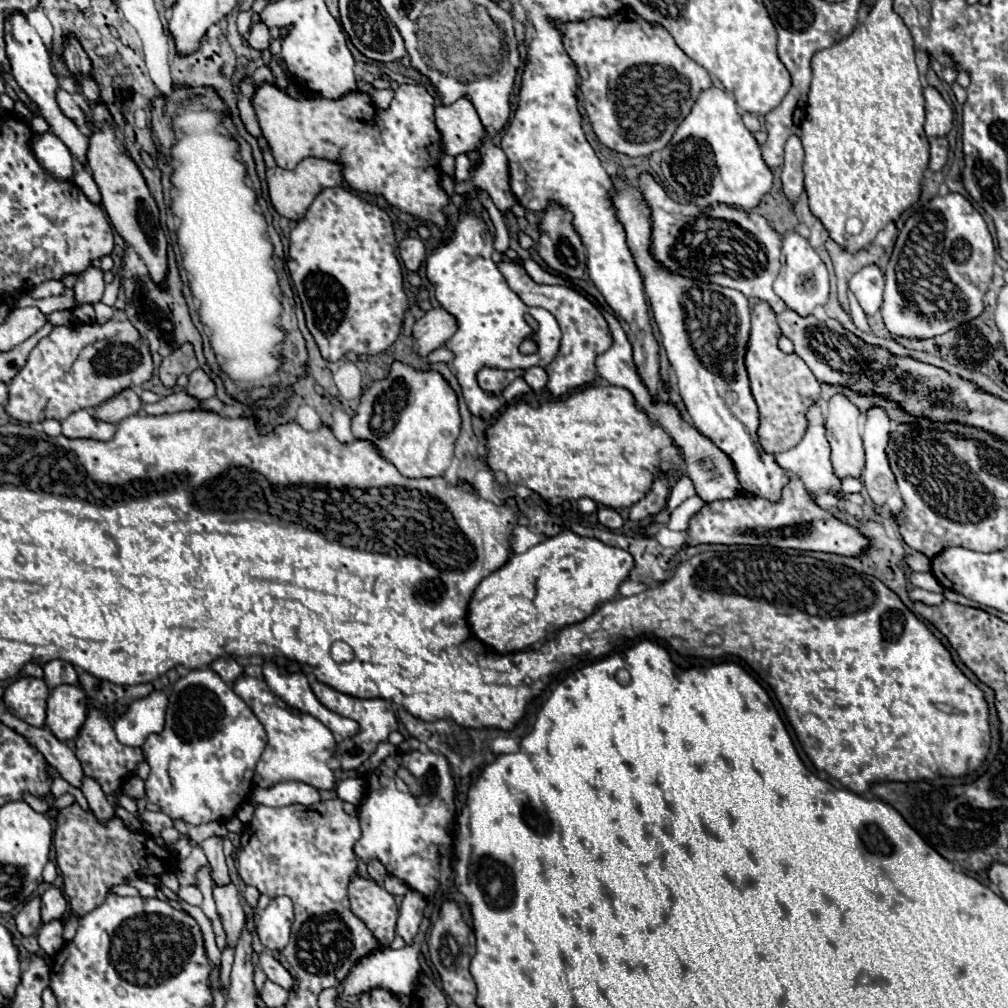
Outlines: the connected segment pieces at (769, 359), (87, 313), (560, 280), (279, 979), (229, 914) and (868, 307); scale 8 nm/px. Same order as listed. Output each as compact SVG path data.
M764 301L752 307L752 331L748 339L748 351L744 363L748 367L750 389L760 411L760 445L764 451L778 454L795 447L804 437L806 417L804 413L814 399L820 397L820 383L808 371L808 365L798 355L786 355L778 349L780 327L776 323L776 313Z
M84 305L84 307L76 309L74 315L80 323L96 323L96 313L94 313L94 307L90 307L90 305Z
M528 259L528 261L524 261L524 269L526 269L526 273L536 281L536 283L540 283L540 285L567 285L567 279L564 277L560 277L560 275L556 275L556 273L550 273L550 271L546 271L546 269L542 269L536 261L532 261L532 259Z
M262 951L262 953L258 955L258 961L260 961L260 967L262 967L262 971L268 975L270 981L278 983L278 985L284 987L286 991L292 989L292 977L290 977L290 973L288 973L272 955L268 955L266 951Z
M226 885L226 887L214 887L214 901L218 907L218 915L222 919L224 931L226 931L226 939L228 939L228 947L236 947L242 931L244 931L244 923L246 923L246 915L244 915L244 907L238 899L238 891L234 885Z
M868 265L850 279L850 291L856 295L860 307L868 317L880 311L884 293L884 275L876 265Z

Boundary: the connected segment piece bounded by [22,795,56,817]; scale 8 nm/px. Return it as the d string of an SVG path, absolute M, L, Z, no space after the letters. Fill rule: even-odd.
M22 795L22 799L24 799L34 811L38 811L38 813L48 813L48 815L56 817L56 811L52 811L50 805L48 805L44 799L38 799L38 797L34 797L34 795Z

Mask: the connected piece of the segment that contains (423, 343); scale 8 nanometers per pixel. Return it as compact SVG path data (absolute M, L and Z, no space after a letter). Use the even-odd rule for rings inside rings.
M442 307L426 311L424 317L420 317L412 327L412 337L418 345L418 355L426 357L434 349L442 347L456 331L454 317L444 311Z

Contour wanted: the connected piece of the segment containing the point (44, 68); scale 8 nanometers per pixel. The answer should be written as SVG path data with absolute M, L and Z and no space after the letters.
M12 11L12 15L4 21L4 41L6 41L6 55L10 59L10 67L12 67L12 75L14 75L16 83L40 107L40 115L48 121L50 131L54 135L58 135L66 143L70 153L76 155L84 163L86 161L86 149L88 149L88 137L82 135L78 131L78 127L68 117L62 115L62 111L54 99L54 93L58 89L58 81L56 81L56 75L52 73L52 67L50 67L50 55L46 51L46 45L40 39L40 35L28 23L28 19L22 11Z

